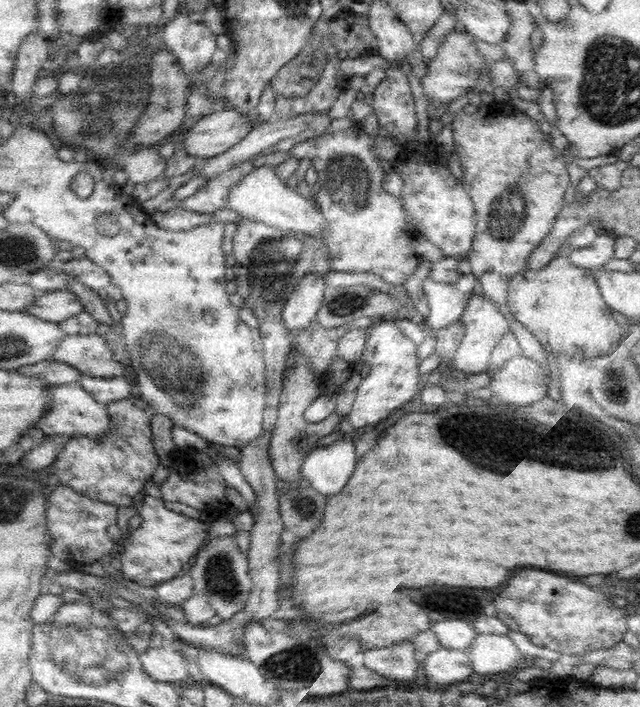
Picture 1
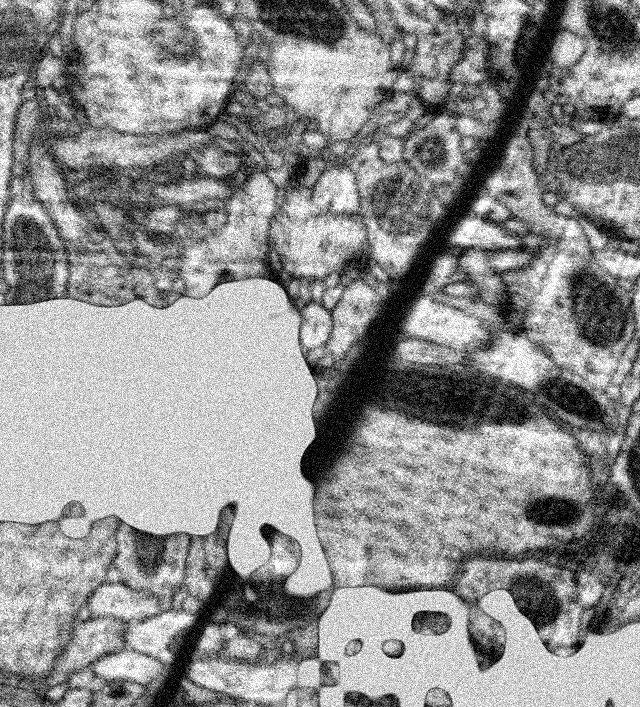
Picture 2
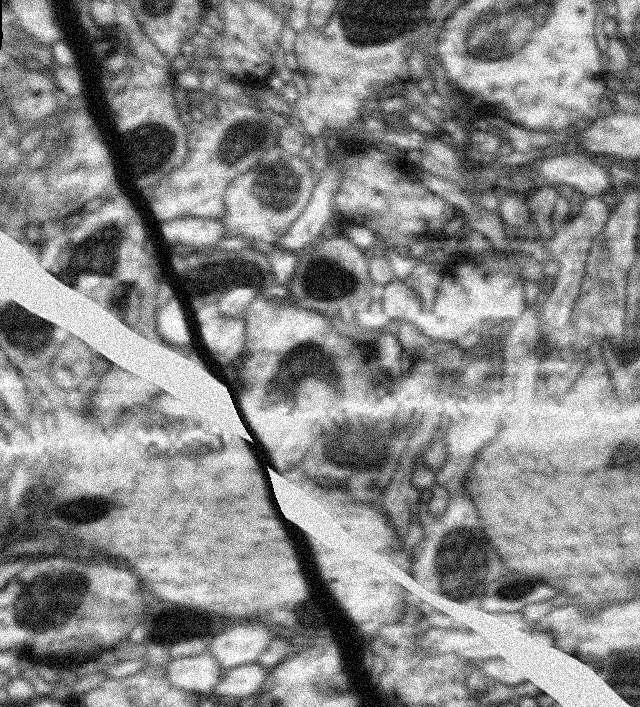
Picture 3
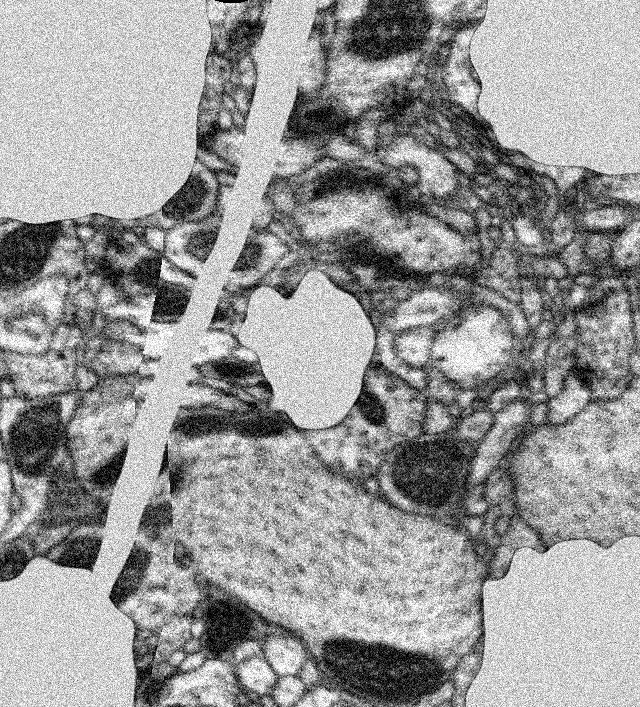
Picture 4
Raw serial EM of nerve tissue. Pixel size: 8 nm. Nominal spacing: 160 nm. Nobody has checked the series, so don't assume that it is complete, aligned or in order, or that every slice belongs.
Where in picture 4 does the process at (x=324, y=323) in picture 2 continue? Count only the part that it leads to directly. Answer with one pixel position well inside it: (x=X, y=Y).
(x=411, y=345)

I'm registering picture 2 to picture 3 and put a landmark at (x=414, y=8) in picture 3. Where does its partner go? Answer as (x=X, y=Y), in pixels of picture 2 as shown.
(x=262, y=8)

